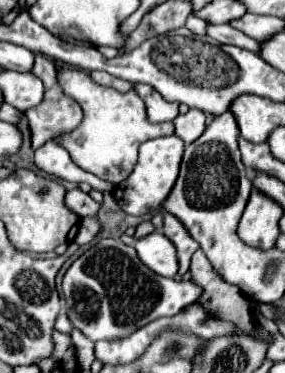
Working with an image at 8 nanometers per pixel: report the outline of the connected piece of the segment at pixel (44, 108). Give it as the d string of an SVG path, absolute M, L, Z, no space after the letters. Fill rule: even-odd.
M41 53L35 55L35 63L33 63L31 73L35 77L43 79L43 85L45 85L45 97L43 97L43 101L37 107L25 111L27 121L29 121L29 129L31 129L31 147L35 151L41 145L45 145L49 139L73 131L83 121L83 109L81 109L81 105L75 99L63 95L63 91L61 91L61 87L57 83L57 69L55 69L53 61L45 59L45 55L41 55Z

